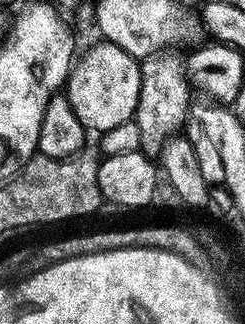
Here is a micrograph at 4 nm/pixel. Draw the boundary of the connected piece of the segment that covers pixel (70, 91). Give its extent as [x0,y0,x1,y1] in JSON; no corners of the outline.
[65,41,141,133]

